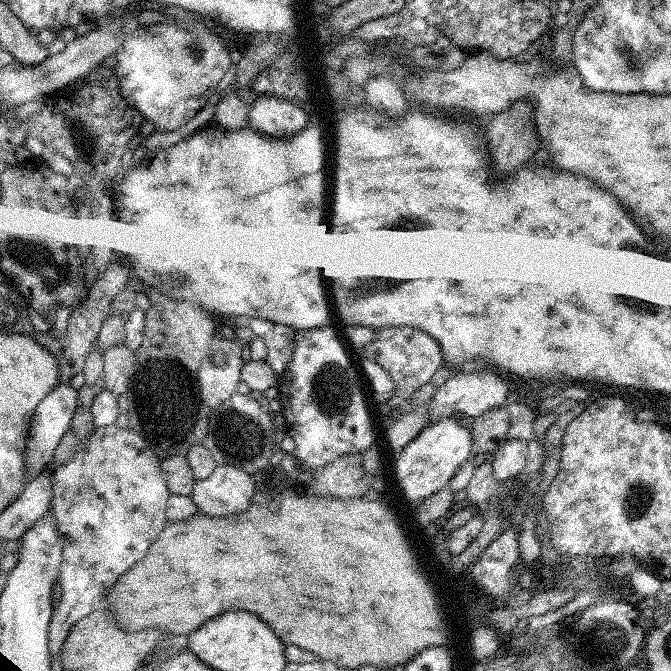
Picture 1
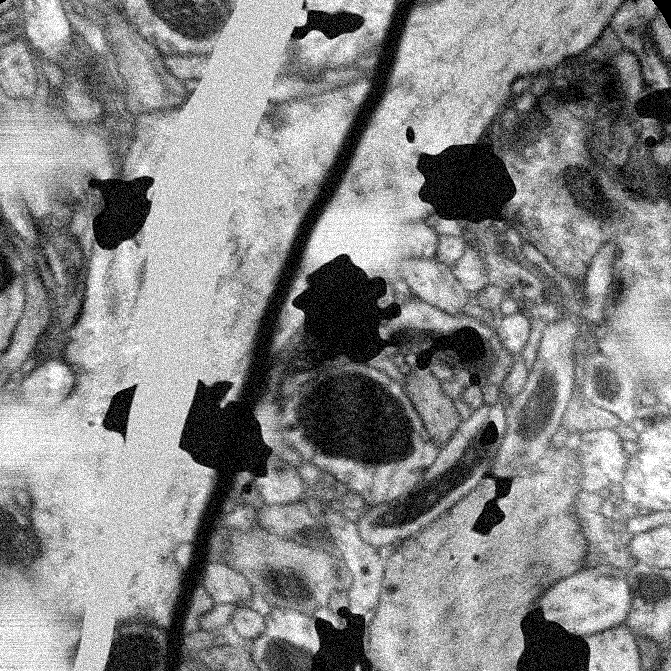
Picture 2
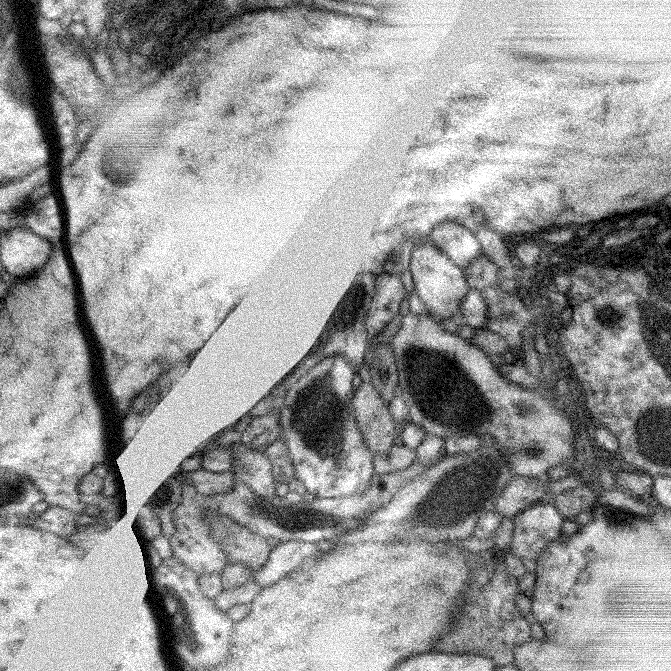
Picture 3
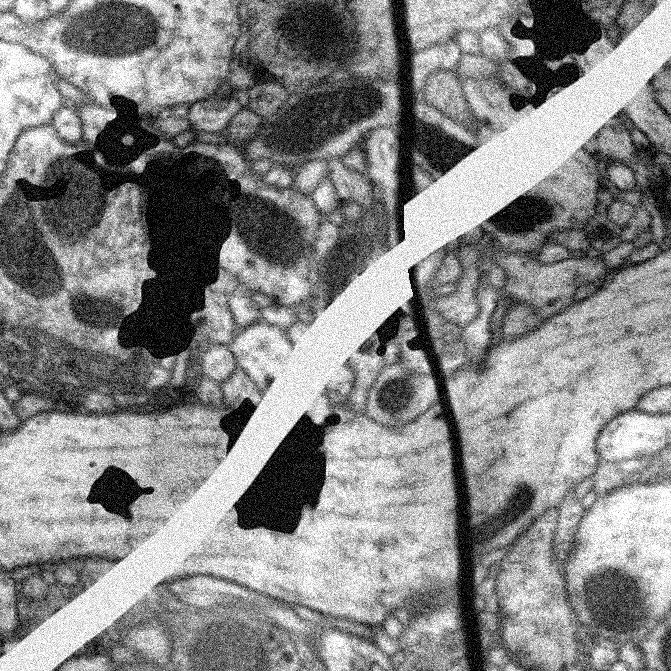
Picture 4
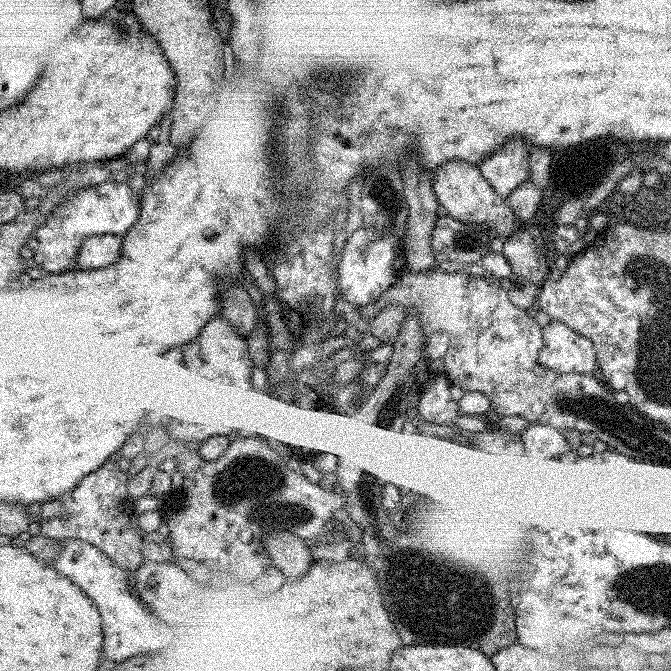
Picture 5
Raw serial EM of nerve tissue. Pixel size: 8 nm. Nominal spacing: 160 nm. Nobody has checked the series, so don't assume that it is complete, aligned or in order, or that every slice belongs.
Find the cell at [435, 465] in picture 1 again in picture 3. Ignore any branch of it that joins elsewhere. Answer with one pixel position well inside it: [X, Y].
[440, 285]

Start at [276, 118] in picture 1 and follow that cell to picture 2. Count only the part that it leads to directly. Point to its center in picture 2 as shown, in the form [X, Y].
[46, 386]

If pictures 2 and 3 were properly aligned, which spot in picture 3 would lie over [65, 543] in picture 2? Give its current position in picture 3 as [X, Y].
[29, 385]

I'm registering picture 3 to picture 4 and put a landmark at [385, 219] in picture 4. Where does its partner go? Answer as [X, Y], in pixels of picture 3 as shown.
[357, 436]

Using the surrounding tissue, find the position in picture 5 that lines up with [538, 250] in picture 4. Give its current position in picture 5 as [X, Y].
[237, 446]

